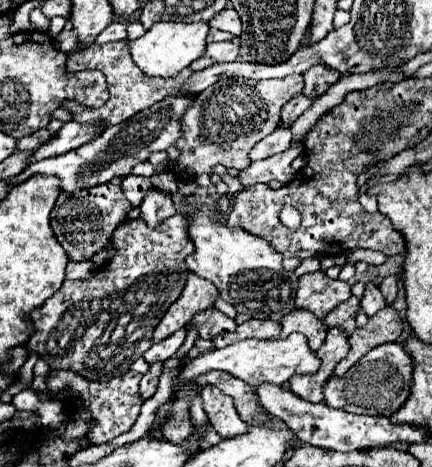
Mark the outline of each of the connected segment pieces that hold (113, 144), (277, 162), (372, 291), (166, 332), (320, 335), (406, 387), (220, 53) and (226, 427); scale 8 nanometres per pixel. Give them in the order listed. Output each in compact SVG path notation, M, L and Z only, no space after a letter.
M176 95L162 99L160 103L154 103L152 107L136 113L132 119L108 127L100 139L94 139L92 143L84 143L84 147L78 147L76 151L68 151L58 157L42 159L26 167L18 177L8 181L10 185L24 183L32 175L54 175L60 179L60 191L74 193L80 189L90 189L96 185L110 183L114 177L128 177L136 163L142 163L150 157L154 151L166 151L170 145L176 143L180 137L180 113L186 111L186 107L192 105L192 97Z
M298 143L298 145L292 145L288 151L284 151L280 155L274 155L274 157L250 163L244 171L238 173L240 185L246 189L246 187L252 187L256 183L268 183L272 179L288 183L296 175L296 171L290 167L290 163L298 155L302 155L302 151L304 151L304 147L302 147L302 143Z
M372 283L366 285L366 293L364 293L362 301L360 301L360 307L368 317L372 317L374 313L378 313L380 309L386 307L386 301L384 301L384 297L382 297L382 293L380 293L380 289L376 285L372 285Z
M188 273L188 283L186 283L180 299L176 303L172 303L172 307L166 311L166 315L162 317L162 321L154 329L152 341L154 343L164 341L174 331L178 331L182 327L190 327L194 315L212 307L216 297L218 297L216 285L208 283L206 279L200 279L198 275Z
M294 309L280 321L280 325L282 325L280 337L286 337L286 335L298 331L308 339L308 347L312 347L310 351L316 351L320 347L320 343L326 339L326 327L322 325L322 321L304 309Z
M386 343L368 351L356 365L352 365L344 379L332 377L324 387L324 403L356 415L392 417L410 397L410 389L412 357L404 351L400 343Z
M232 41L212 43L212 45L208 45L206 57L216 59L216 63L228 63L228 61L236 61L236 59L238 59L238 45L234 45Z
M206 385L202 391L204 399L204 411L212 423L212 427L220 433L222 439L230 439L236 435L248 433L248 425L240 419L238 411L234 409L232 399L224 395L222 391L216 391L216 387Z

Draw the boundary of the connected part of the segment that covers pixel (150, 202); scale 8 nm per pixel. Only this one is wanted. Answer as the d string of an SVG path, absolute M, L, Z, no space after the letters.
M152 189L146 193L144 203L140 205L142 211L142 219L148 223L150 229L154 229L158 223L162 223L164 219L172 217L176 213L176 207L172 203L172 197L166 197L168 193Z

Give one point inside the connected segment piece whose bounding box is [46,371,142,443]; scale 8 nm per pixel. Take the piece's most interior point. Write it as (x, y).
(114, 404)

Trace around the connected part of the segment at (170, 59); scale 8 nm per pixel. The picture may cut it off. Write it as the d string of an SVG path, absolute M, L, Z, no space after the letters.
M158 21L152 25L152 29L136 39L130 41L130 55L134 63L150 77L176 77L182 69L190 67L192 61L200 59L206 51L206 35L208 35L208 23L166 23Z

